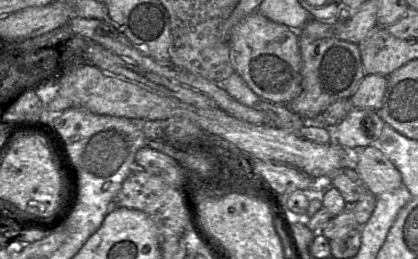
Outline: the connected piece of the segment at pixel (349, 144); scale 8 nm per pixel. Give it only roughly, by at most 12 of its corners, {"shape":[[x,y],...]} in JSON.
{"shape":[[353,108],[333,129],[349,152],[377,144],[384,121],[377,115],[373,138],[364,135],[369,109]]}

